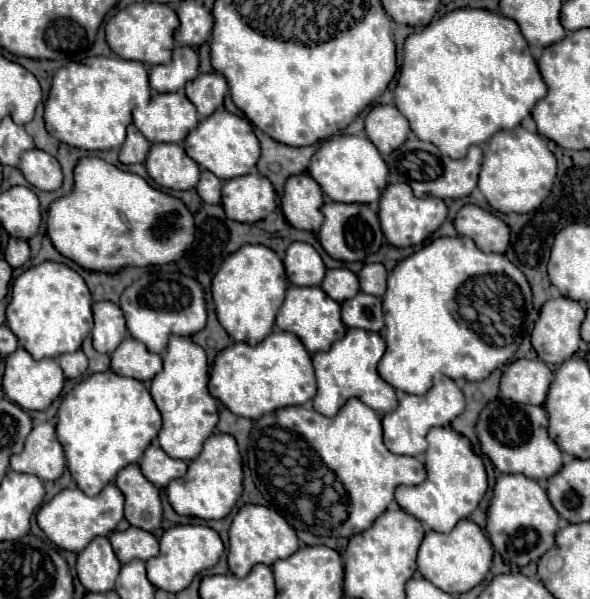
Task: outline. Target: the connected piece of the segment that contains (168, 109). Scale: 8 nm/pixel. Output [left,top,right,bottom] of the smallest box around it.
[134,91,198,143]

